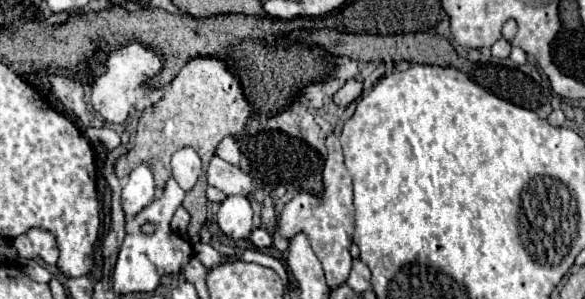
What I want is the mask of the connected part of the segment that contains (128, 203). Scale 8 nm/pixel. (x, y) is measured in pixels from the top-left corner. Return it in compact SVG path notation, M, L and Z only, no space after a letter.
M139 165L129 173L129 181L121 193L121 207L127 217L135 217L155 197L153 173L147 165Z

